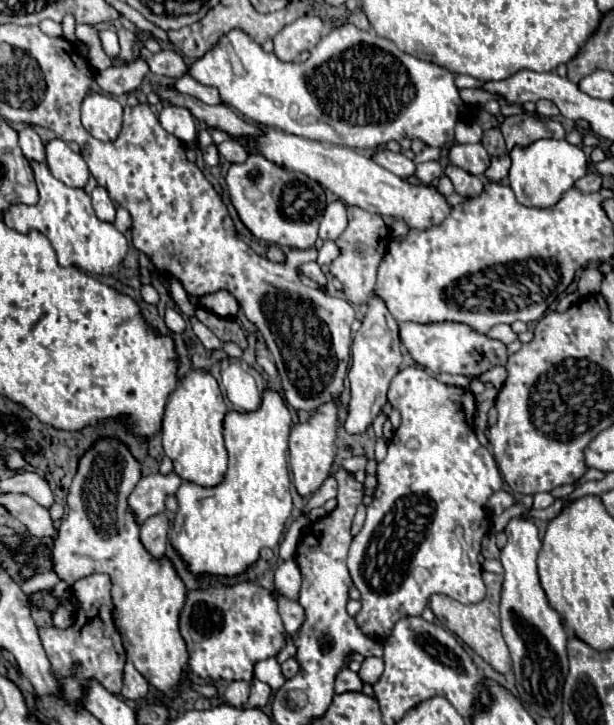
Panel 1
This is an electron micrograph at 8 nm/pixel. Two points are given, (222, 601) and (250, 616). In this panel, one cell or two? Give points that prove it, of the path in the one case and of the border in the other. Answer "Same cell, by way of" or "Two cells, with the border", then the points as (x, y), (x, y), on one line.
Same cell, by way of (236, 607)

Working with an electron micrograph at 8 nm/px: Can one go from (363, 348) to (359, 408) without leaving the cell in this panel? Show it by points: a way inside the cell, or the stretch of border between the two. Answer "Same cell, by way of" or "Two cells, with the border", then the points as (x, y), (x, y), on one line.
Same cell, by way of (357, 389)

